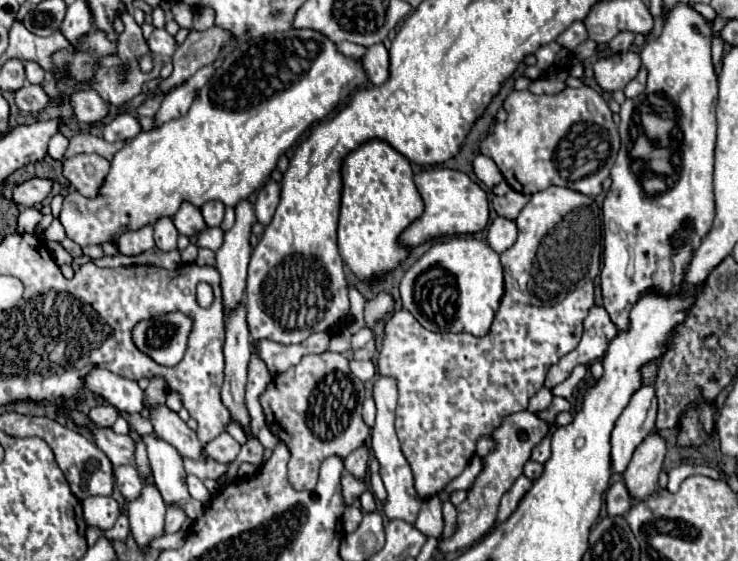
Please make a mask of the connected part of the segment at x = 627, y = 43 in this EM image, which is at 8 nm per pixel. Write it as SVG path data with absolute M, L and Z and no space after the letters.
M623 31L623 33L617 33L611 41L609 41L609 47L611 51L615 53L627 53L631 47L633 47L633 39L635 35L631 31Z

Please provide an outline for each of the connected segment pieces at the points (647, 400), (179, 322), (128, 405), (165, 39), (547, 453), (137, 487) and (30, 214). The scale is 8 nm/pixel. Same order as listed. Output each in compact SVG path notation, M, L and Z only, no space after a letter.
M649 363L643 367L643 385L641 389L631 397L629 405L621 413L613 435L613 471L623 473L627 469L627 463L637 449L637 445L655 431L655 417L657 417L657 397L653 389L653 381L657 375L659 363Z
M175 311L137 323L133 329L133 341L159 365L174 367L183 359L189 333L191 319Z
M95 367L89 371L89 375L85 375L85 391L101 395L119 411L139 413L143 409L143 391L139 389L137 381L121 379L107 369Z
M153 29L151 37L147 39L147 45L149 45L149 49L151 49L153 53L167 55L167 57L171 57L171 55L175 53L175 49L177 49L175 39L173 39L165 29Z
M551 426L549 430L549 434L533 449L533 455L531 455L531 459L533 461L539 461L539 463L545 463L547 459L551 456L551 437L552 433L556 430L555 426Z
M133 463L115 467L115 485L119 487L119 491L123 493L123 497L127 501L133 501L133 499L137 499L137 495L141 495L143 481Z
M23 209L19 215L19 225L17 231L19 233L33 233L37 221L41 219L41 213L37 209Z

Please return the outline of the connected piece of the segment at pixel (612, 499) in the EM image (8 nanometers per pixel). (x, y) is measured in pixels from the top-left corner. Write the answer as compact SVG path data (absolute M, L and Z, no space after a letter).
M623 481L613 483L613 485L607 489L605 501L607 501L607 513L609 513L609 515L623 515L623 513L629 511L629 507L631 507L631 503L633 503Z

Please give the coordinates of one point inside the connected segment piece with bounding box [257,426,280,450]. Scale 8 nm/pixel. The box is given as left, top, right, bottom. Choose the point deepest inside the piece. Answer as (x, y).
(267, 439)

